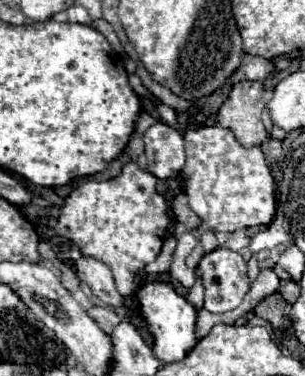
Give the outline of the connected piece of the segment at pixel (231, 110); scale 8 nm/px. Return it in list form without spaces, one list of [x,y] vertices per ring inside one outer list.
[[[249,80],[239,82],[227,102],[219,108],[217,124],[231,130],[241,146],[261,146],[269,138],[269,132],[261,122],[263,108],[263,84]]]

